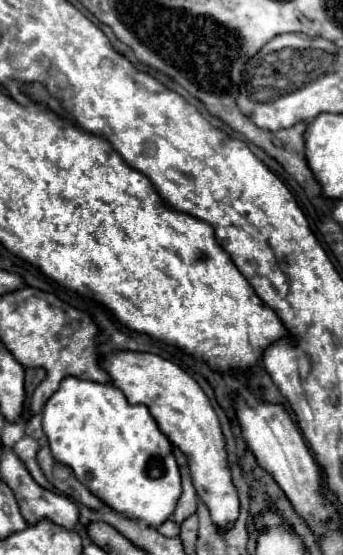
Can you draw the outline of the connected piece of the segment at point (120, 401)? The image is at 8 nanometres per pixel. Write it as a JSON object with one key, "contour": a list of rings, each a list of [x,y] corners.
{"contour":[[[67,376],[43,408],[43,432],[49,438],[49,448],[55,460],[69,466],[75,472],[77,480],[85,484],[109,508],[145,520],[153,528],[171,518],[173,508],[177,508],[177,500],[181,498],[181,476],[171,442],[157,428],[157,422],[149,410],[141,404],[131,406],[117,386]]]}

